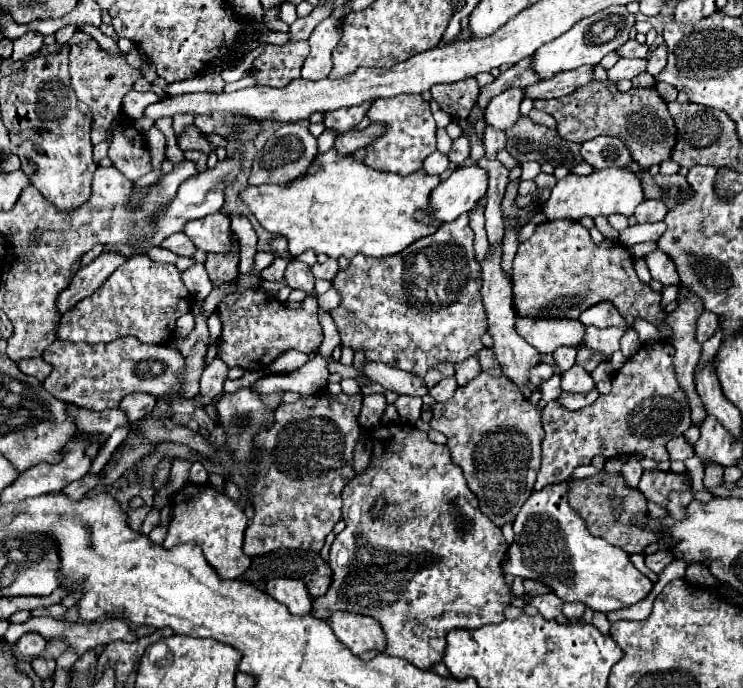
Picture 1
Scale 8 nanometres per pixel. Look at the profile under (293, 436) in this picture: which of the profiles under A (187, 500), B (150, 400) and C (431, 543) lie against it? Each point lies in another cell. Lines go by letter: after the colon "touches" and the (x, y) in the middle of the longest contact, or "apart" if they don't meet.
A: touches (242, 542)
B: apart
C: touches (341, 496)

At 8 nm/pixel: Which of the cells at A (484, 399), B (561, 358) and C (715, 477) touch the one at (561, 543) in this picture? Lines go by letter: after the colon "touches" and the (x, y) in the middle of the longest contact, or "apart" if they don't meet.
A: touches (522, 505)
B: apart
C: apart

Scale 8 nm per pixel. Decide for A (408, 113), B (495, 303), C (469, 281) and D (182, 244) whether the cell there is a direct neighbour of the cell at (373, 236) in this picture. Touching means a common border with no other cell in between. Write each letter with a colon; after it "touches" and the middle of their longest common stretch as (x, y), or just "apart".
A: touches (388, 171)
B: apart
C: touches (396, 253)
D: apart

